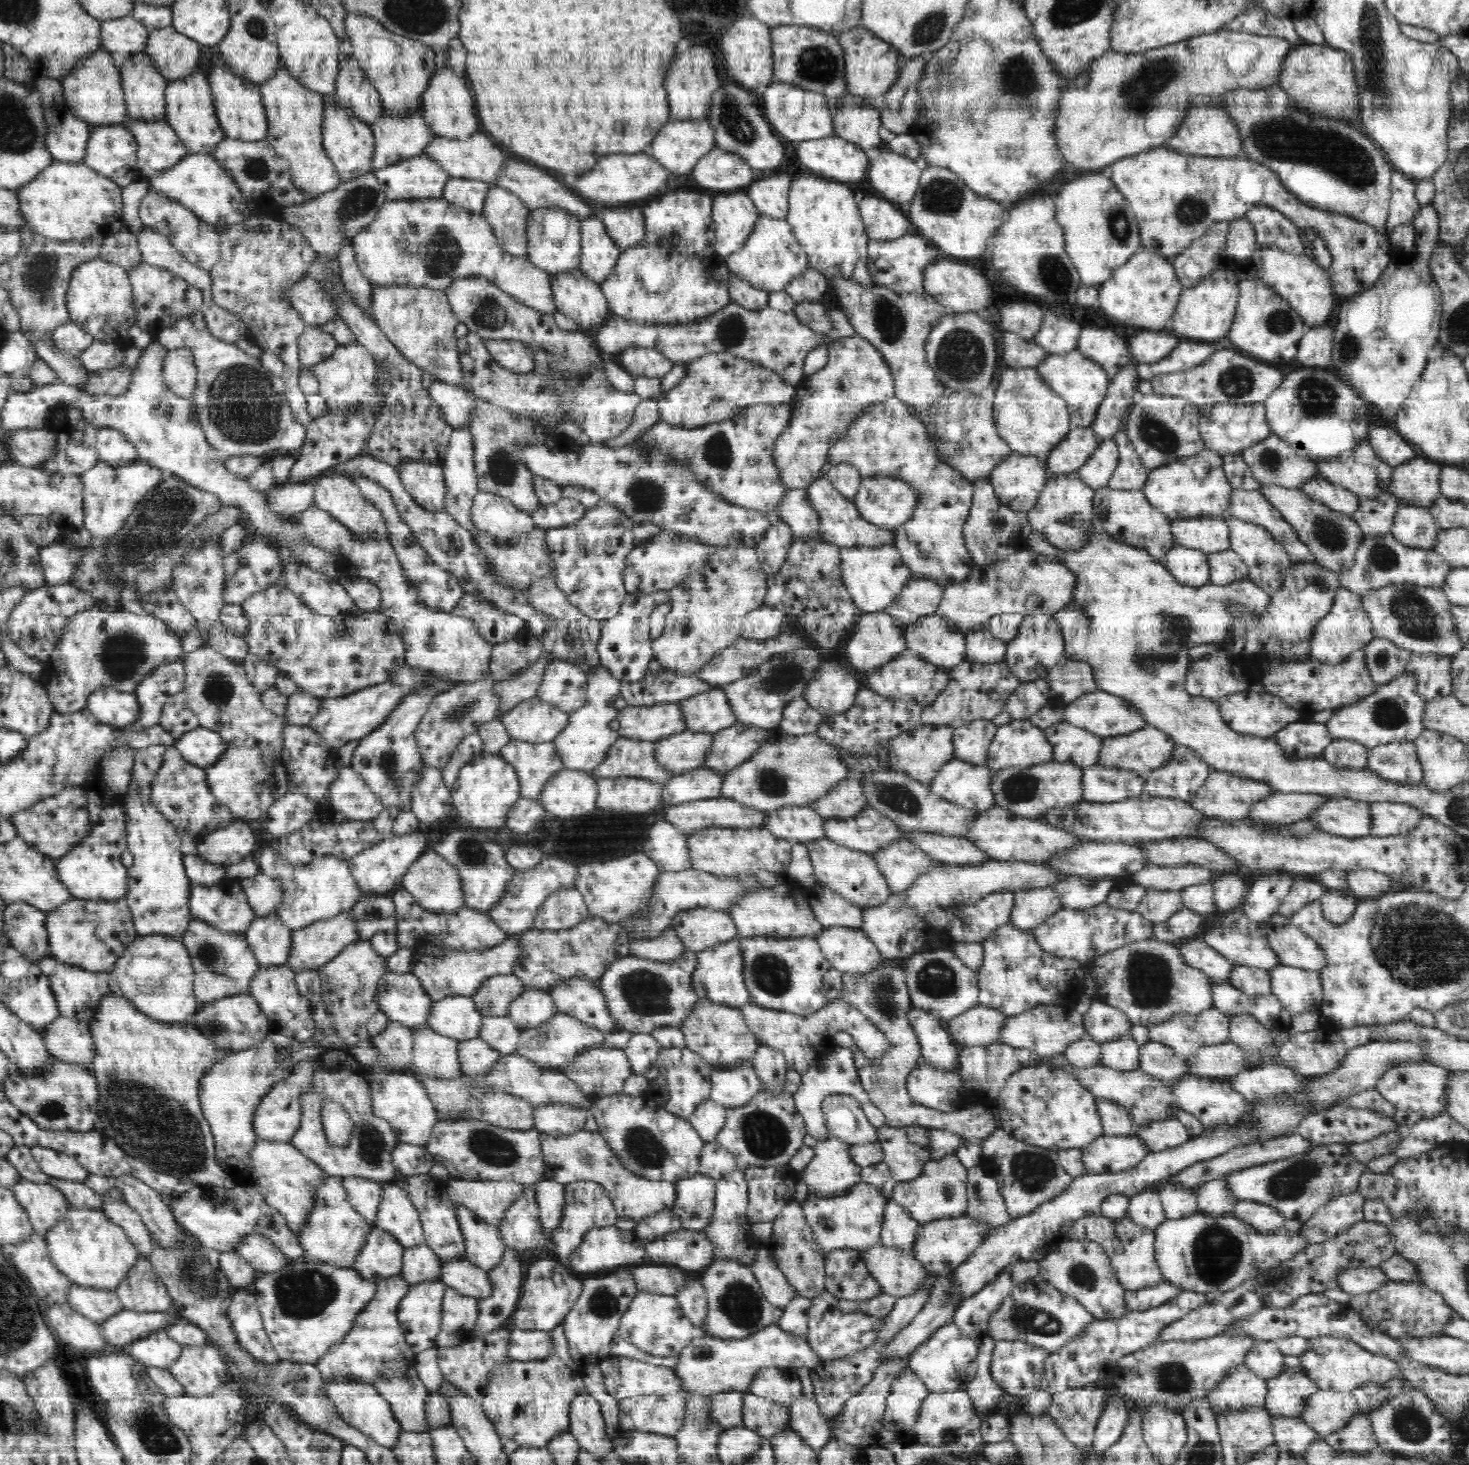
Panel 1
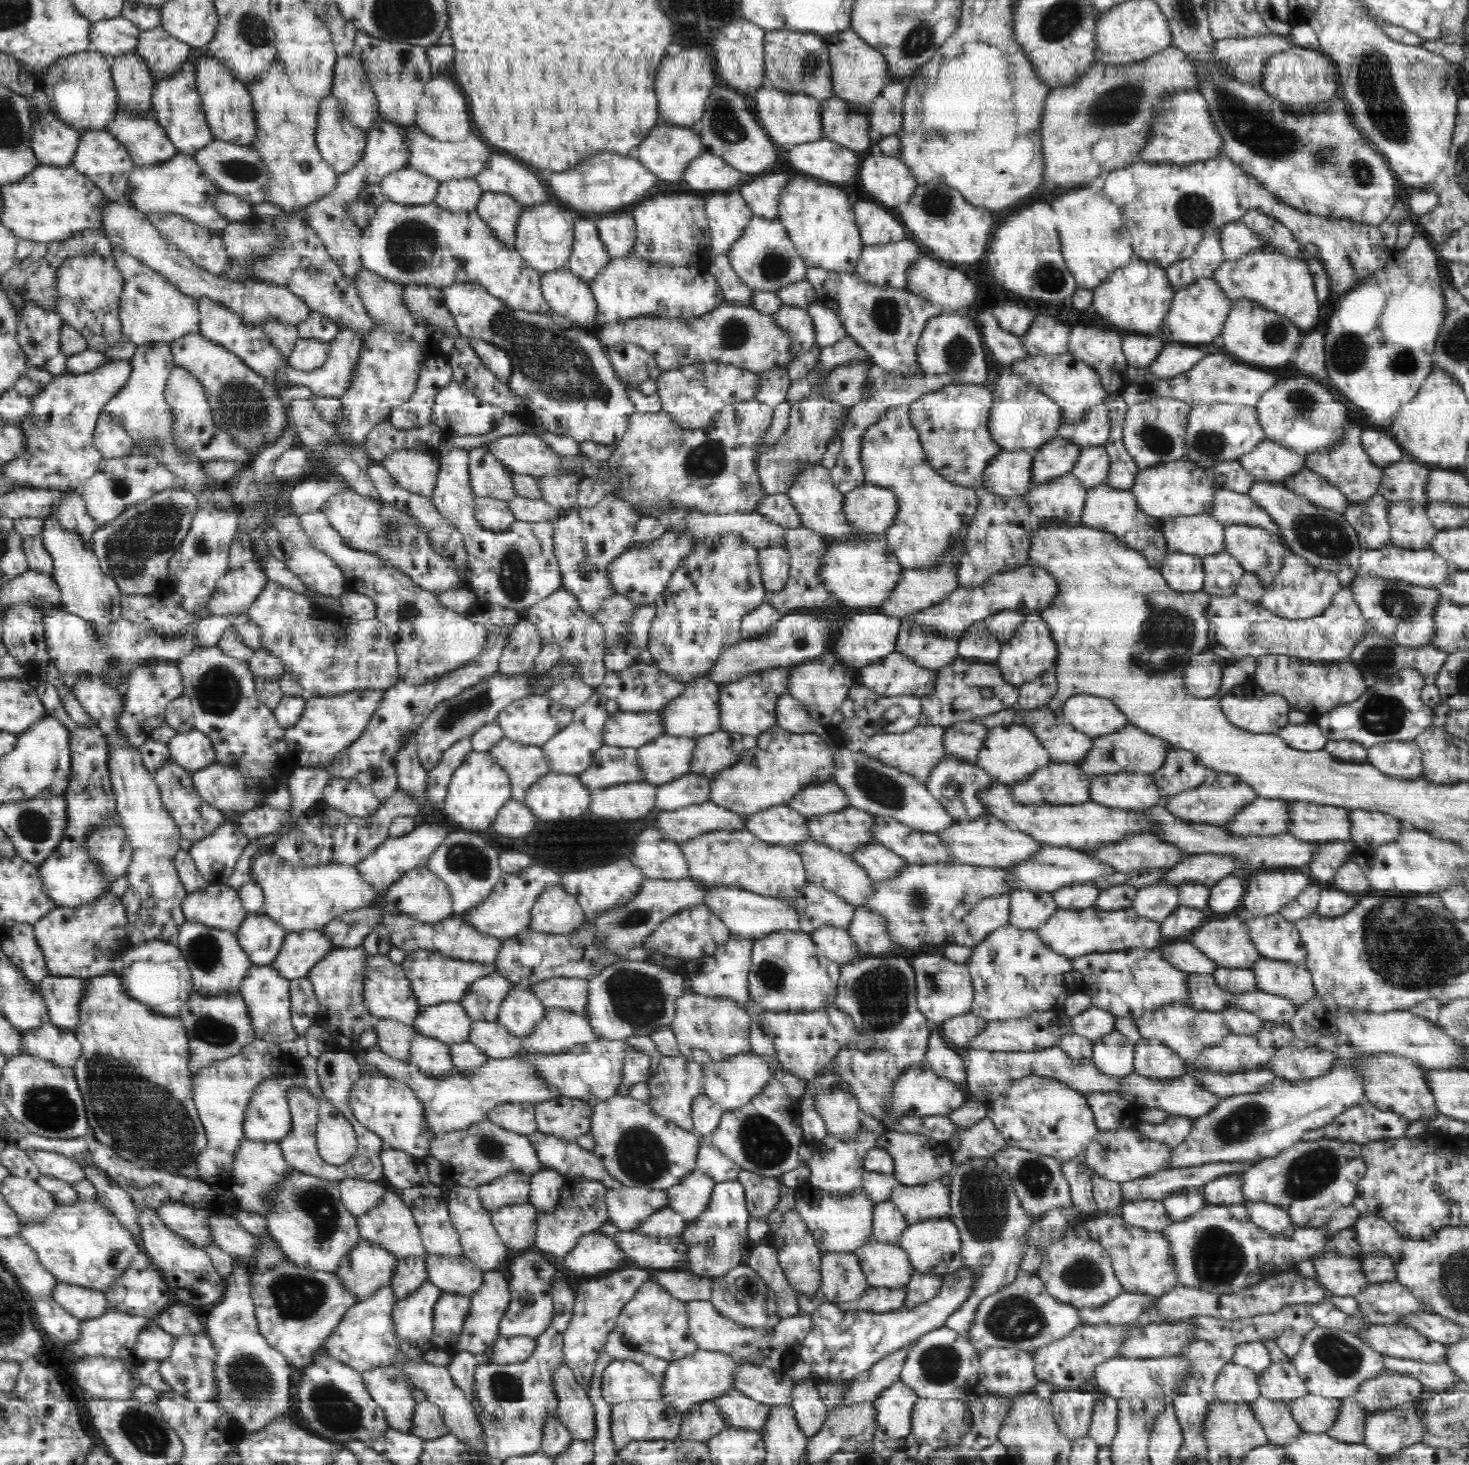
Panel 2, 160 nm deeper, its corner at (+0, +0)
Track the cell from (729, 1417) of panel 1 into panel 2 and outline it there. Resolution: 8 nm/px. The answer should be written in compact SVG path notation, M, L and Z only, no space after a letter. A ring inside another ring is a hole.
M713 1400L694 1405L684 1417L676 1441L693 1440L707 1442L719 1432L728 1428Z

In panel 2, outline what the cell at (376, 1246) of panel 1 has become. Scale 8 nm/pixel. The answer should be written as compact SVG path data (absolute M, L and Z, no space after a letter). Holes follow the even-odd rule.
M360 1241L338 1264L334 1275L342 1281L342 1287L354 1295L356 1303L363 1302L380 1288L390 1285L398 1261L382 1246Z

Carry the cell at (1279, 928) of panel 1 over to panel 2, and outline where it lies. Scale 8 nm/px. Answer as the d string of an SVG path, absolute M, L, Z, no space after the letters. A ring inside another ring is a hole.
M1279 913L1264 917L1251 917L1244 914L1244 918L1250 940L1262 957L1287 963L1305 964L1307 950L1294 923L1286 921Z

